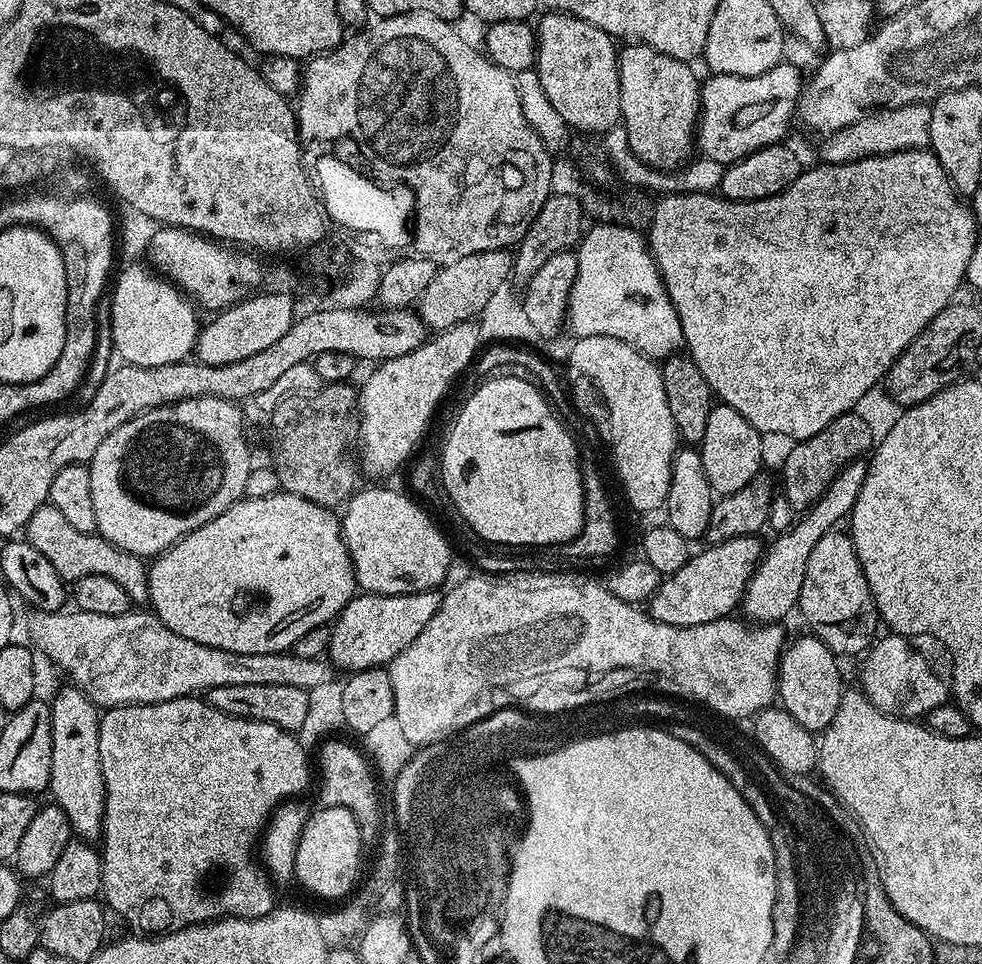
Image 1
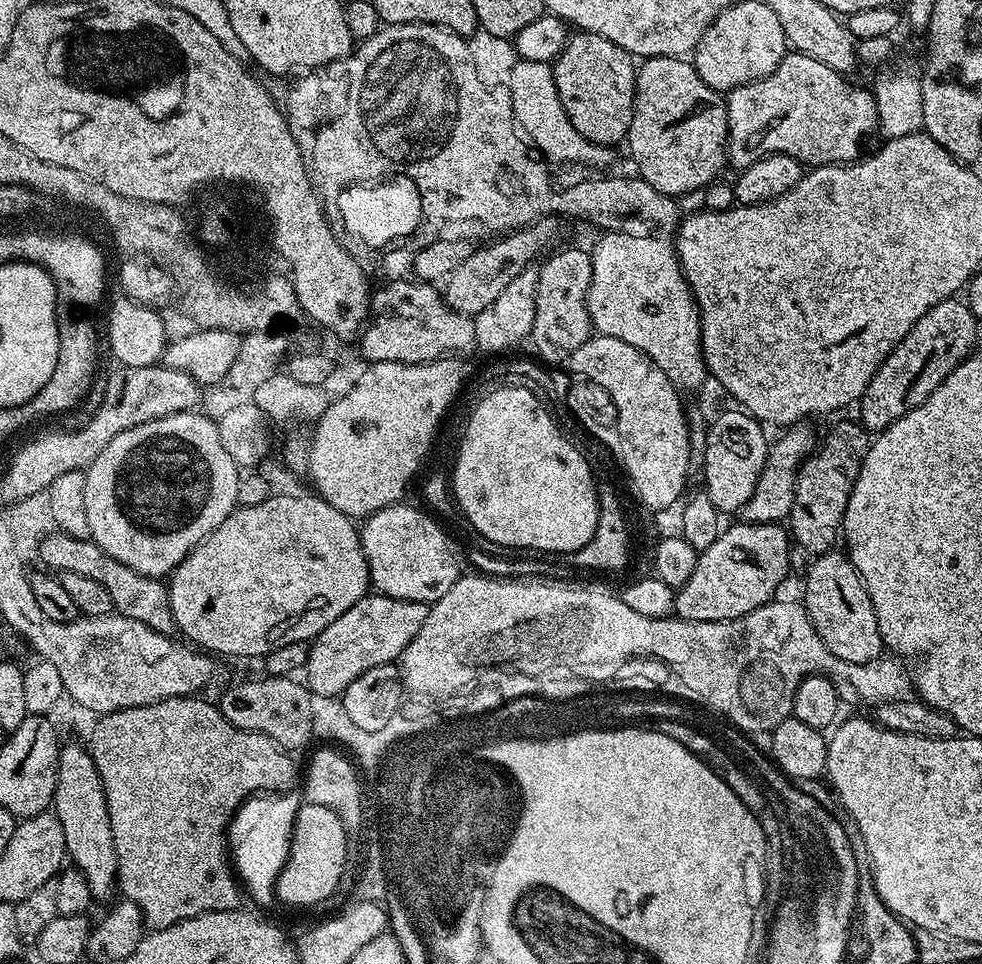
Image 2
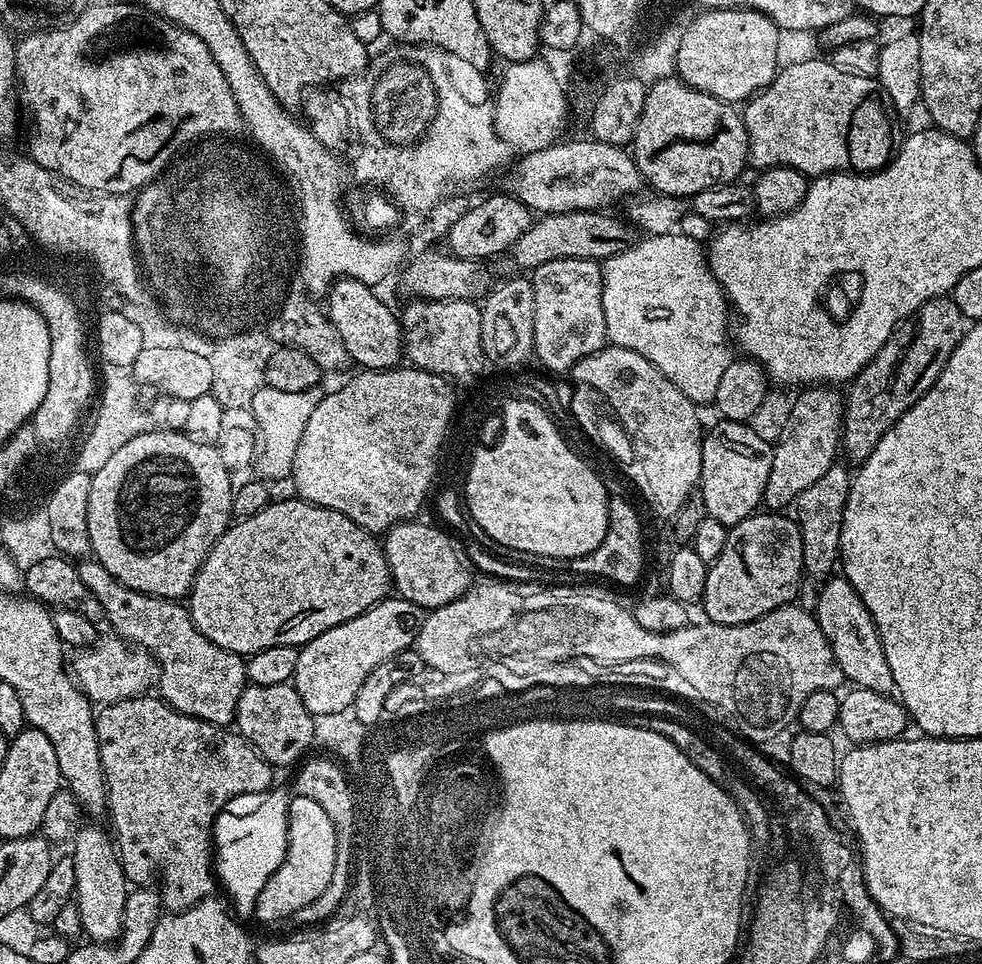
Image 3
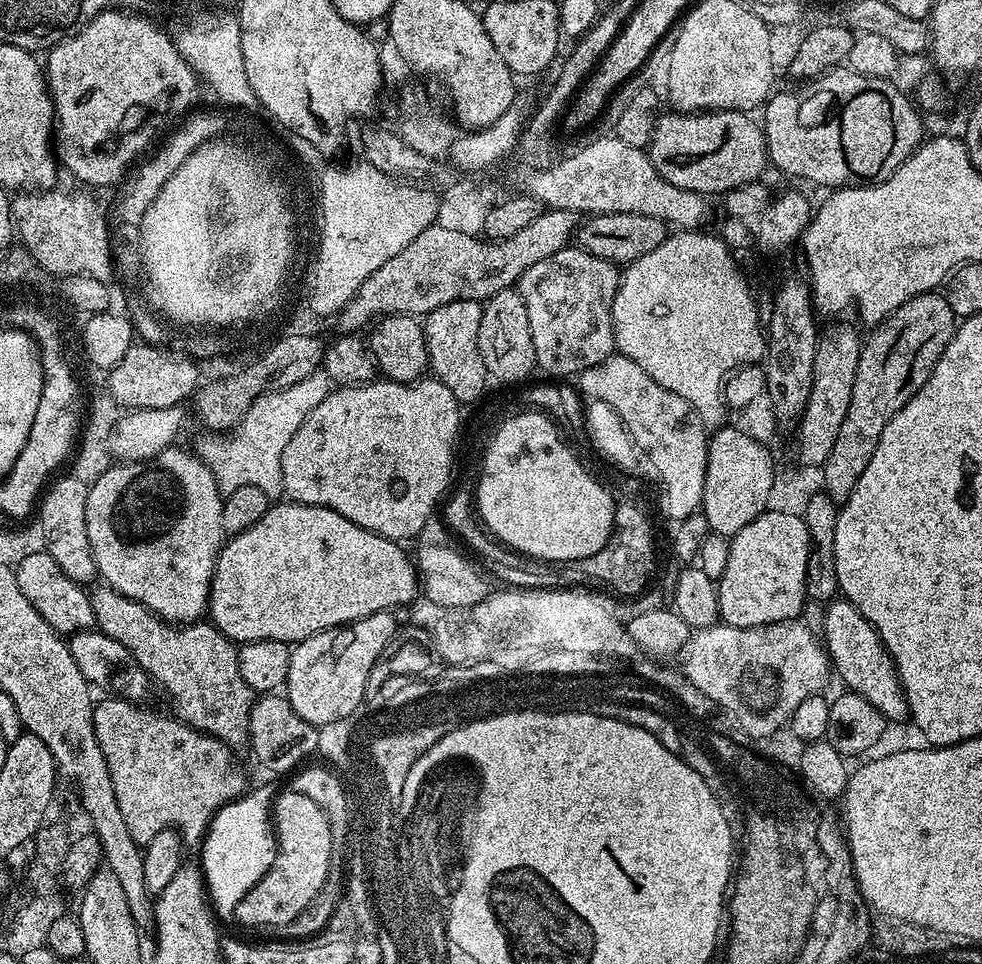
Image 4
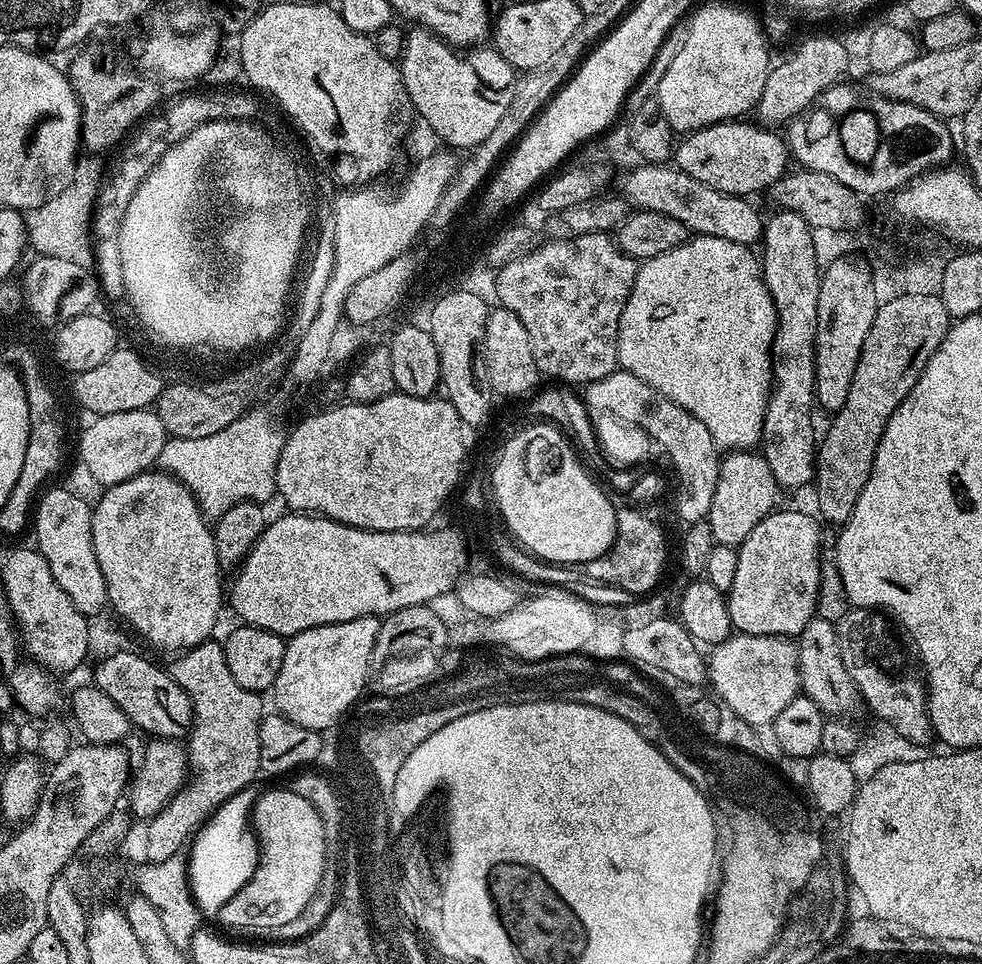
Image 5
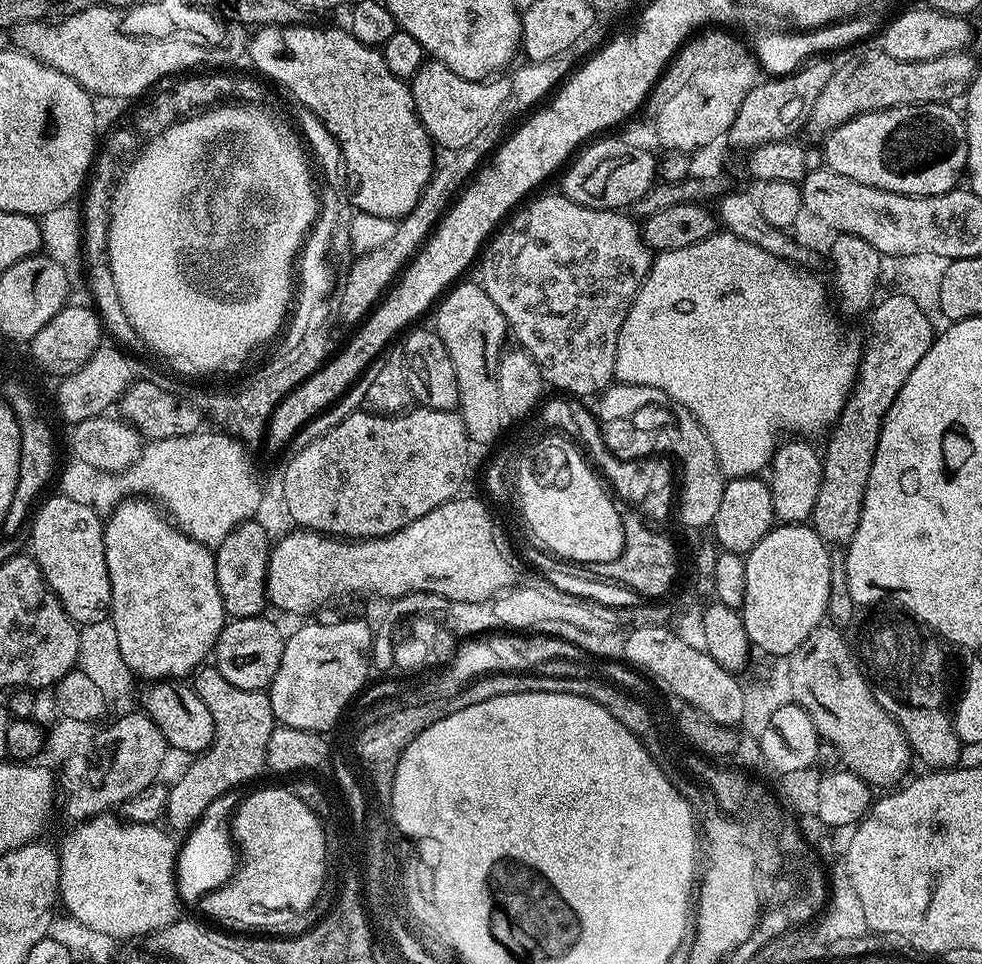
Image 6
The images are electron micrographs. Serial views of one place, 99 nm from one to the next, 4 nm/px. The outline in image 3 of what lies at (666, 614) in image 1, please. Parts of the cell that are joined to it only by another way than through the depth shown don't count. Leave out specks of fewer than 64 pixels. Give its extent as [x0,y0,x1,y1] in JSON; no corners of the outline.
[702,510,804,626]

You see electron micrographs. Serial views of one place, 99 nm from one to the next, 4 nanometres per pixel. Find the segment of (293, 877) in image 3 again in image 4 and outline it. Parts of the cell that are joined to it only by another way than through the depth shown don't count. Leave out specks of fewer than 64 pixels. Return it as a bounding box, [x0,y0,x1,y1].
[235,791,331,930]

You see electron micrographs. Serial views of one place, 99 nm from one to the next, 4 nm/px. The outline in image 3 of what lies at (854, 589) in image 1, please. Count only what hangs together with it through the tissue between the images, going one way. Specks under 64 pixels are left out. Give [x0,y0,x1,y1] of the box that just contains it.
[814,575,894,694]

